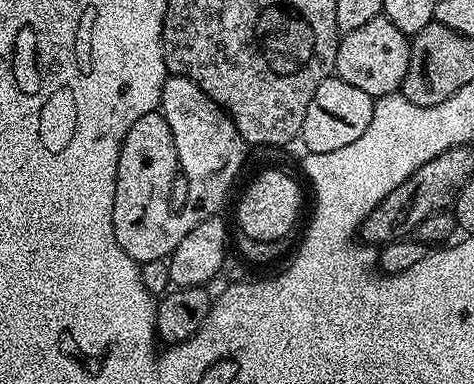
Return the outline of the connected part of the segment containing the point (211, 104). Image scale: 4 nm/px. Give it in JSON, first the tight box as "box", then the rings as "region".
{"box":[158,74,246,239],"region":[[[174,74],[165,78],[158,110],[164,115],[166,124],[170,124],[174,148],[180,161],[178,170],[186,176],[187,181],[185,207],[178,211],[170,223],[171,233],[174,232],[173,235],[179,239],[202,220],[221,213],[220,205],[227,200],[228,189],[235,184],[244,166],[246,143],[232,123],[232,117],[186,76]]]}

